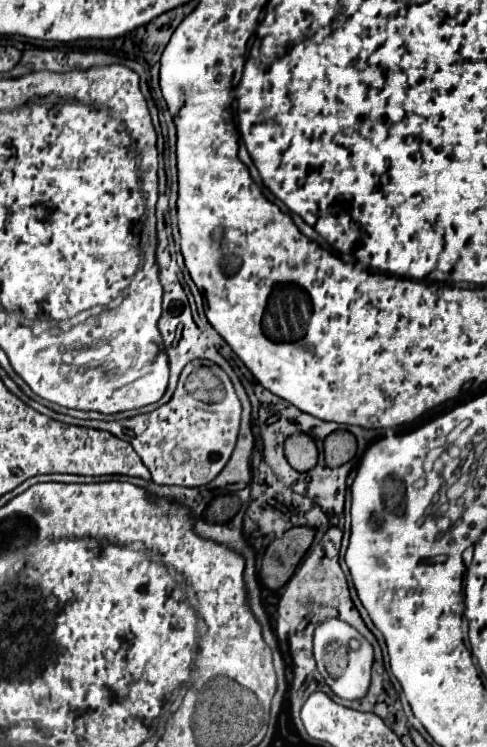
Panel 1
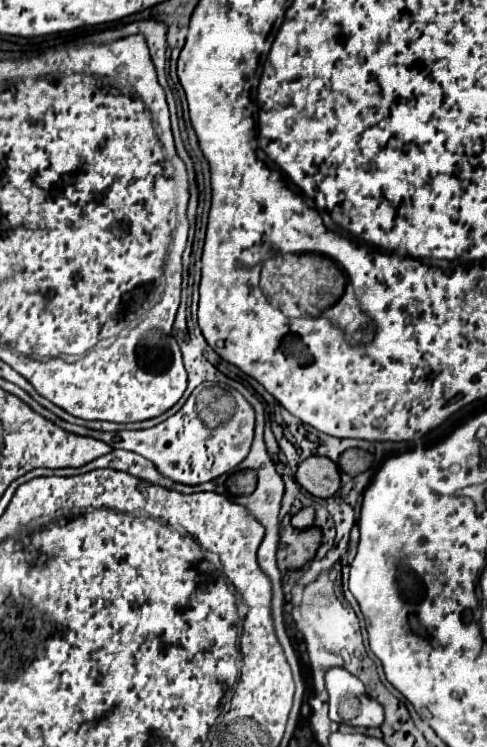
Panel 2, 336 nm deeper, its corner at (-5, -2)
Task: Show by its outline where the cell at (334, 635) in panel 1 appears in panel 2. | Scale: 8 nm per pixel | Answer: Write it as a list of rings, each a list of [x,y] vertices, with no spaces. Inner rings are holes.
[[[341,666],[325,672],[325,688],[329,692],[329,718],[351,726],[379,726],[383,722],[383,706],[373,700],[363,682]]]

